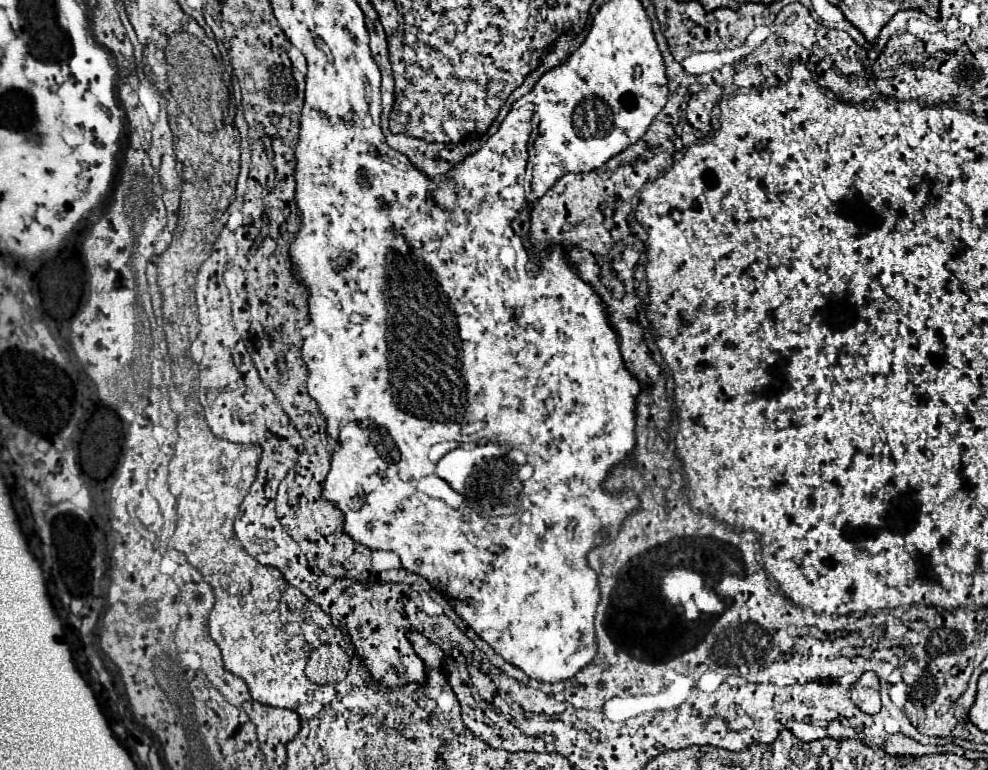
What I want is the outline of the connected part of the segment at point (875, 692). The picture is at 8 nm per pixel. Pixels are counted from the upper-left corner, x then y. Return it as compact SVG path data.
M864 672L852 688L854 704L866 714L880 712L880 680L874 672Z

